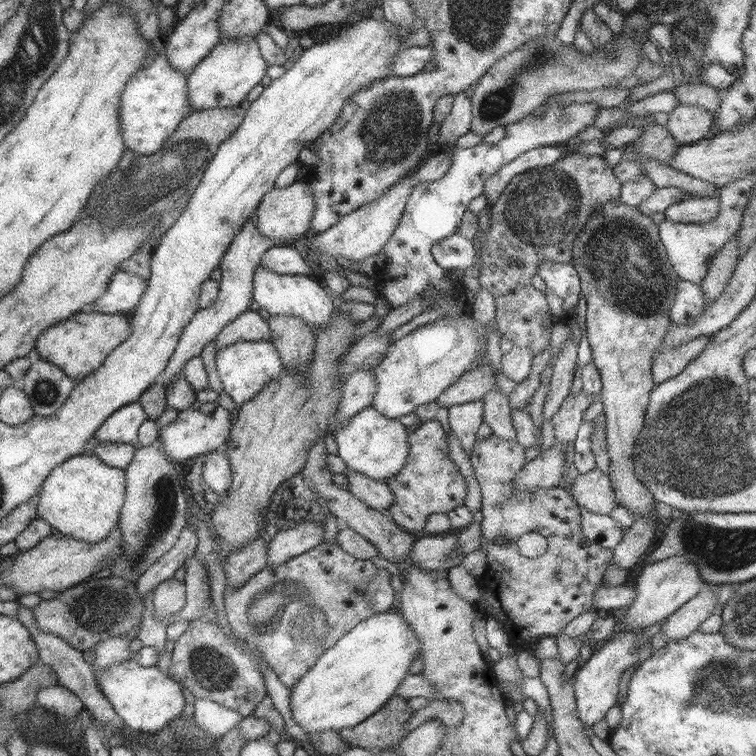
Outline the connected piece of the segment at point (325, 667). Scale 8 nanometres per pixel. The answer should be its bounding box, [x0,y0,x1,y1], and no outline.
[291,609,421,734]

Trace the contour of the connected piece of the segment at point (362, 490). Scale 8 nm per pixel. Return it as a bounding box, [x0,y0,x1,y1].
[344,469,395,512]

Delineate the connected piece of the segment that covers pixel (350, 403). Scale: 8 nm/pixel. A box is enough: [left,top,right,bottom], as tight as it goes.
[328,369,376,435]

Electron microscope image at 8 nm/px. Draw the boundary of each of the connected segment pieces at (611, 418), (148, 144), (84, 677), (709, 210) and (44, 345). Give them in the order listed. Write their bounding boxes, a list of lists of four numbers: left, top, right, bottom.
[[571,198,681,520],[119,54,195,156],[14,603,126,730],[664,195,720,224],[35,312,133,383]]

